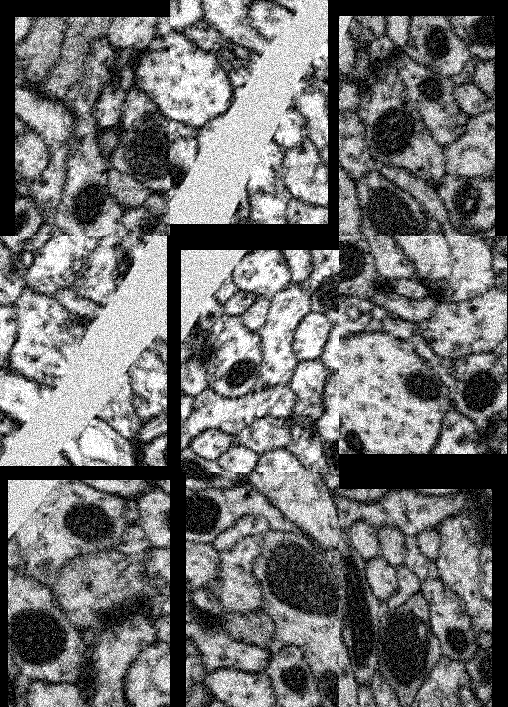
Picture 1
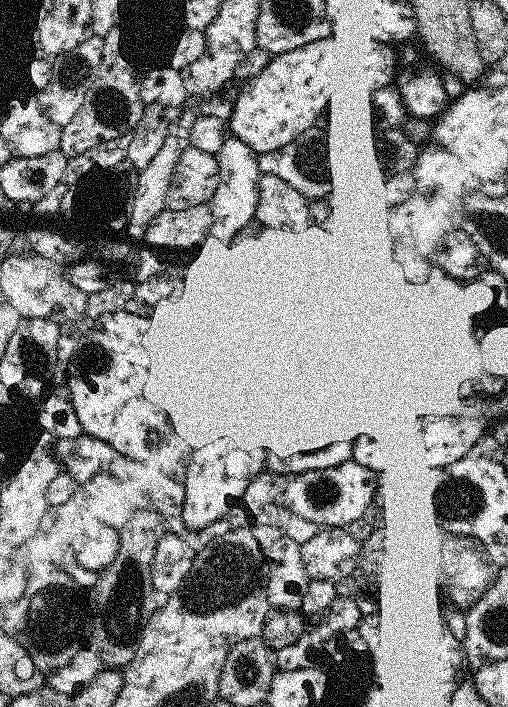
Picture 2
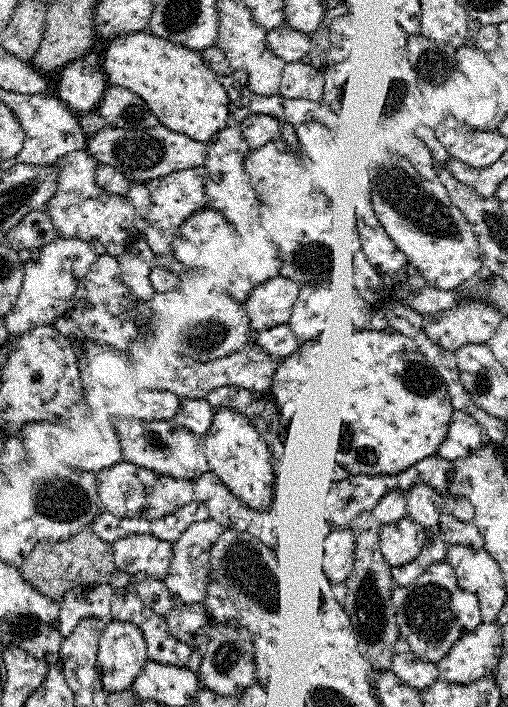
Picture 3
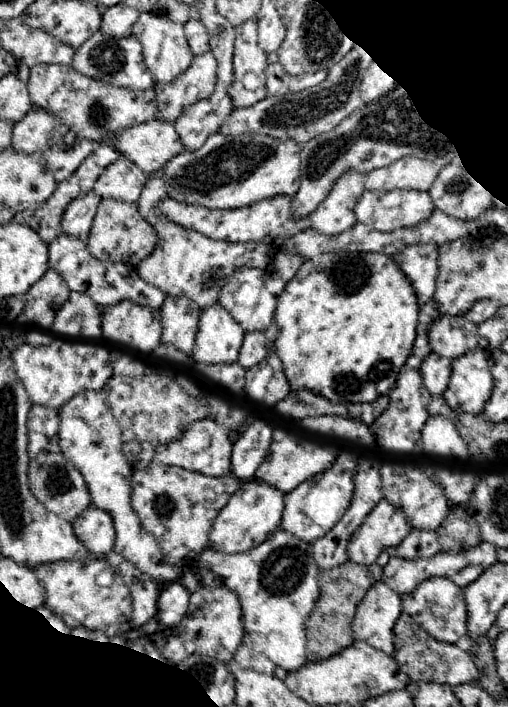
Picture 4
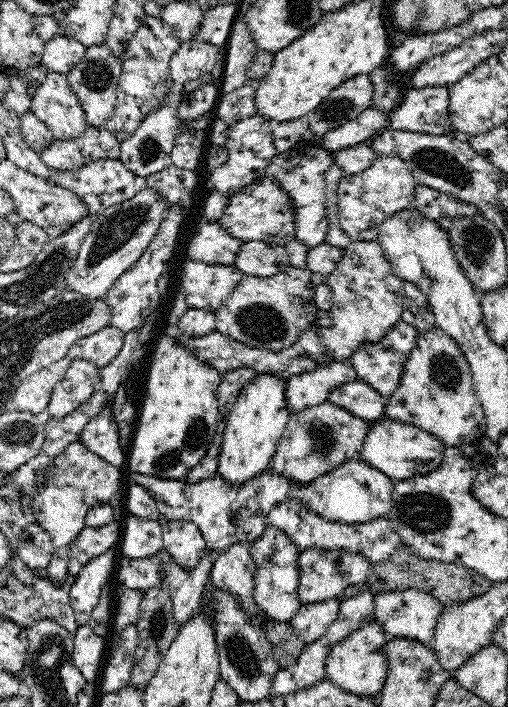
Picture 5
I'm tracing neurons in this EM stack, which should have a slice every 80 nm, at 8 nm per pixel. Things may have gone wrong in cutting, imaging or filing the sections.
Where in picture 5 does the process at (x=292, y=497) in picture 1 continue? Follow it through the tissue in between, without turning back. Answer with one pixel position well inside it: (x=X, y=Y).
(x=253, y=428)

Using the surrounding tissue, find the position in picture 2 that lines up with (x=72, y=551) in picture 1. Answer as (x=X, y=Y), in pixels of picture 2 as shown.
(x=474, y=528)

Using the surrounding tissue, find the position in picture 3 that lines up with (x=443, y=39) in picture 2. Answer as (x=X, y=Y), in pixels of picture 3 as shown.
(x=69, y=40)

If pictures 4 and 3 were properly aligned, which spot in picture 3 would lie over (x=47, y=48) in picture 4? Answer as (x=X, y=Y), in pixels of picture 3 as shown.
(x=409, y=13)

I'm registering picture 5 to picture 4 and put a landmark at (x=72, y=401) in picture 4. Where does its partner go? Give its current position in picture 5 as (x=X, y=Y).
(x=396, y=220)

